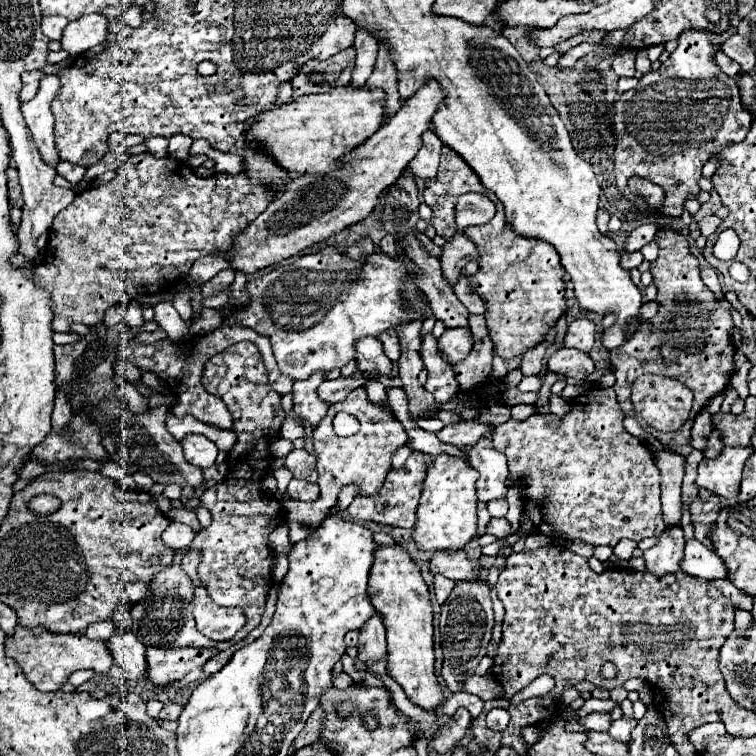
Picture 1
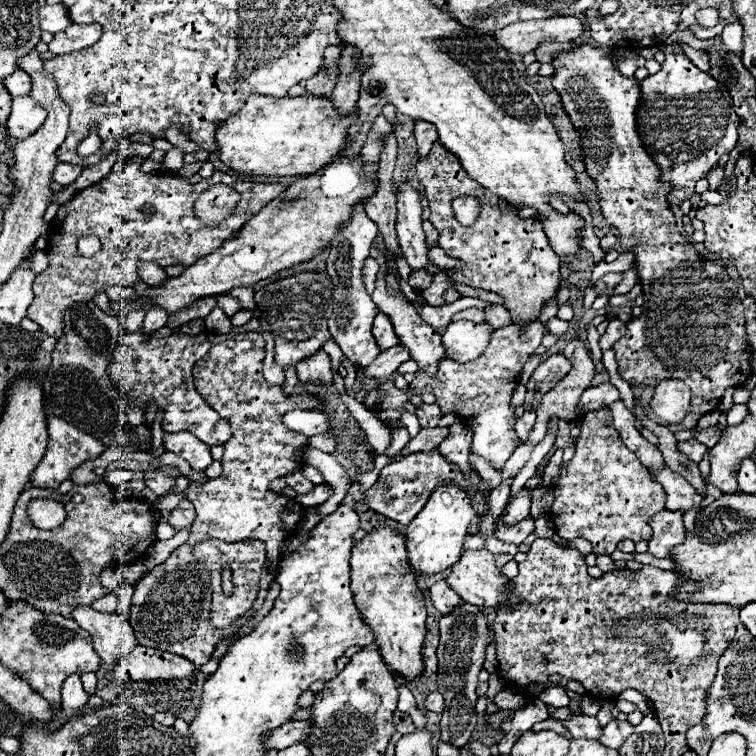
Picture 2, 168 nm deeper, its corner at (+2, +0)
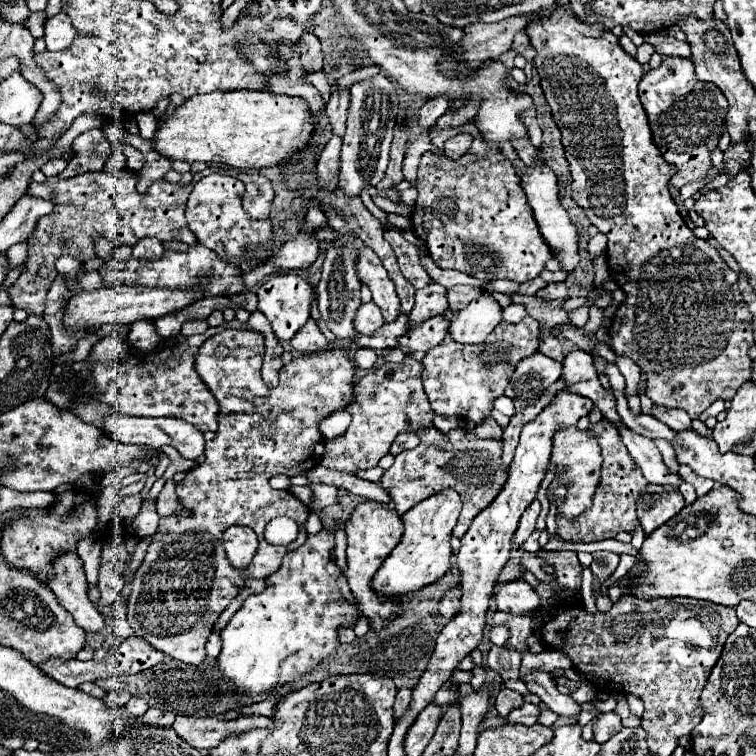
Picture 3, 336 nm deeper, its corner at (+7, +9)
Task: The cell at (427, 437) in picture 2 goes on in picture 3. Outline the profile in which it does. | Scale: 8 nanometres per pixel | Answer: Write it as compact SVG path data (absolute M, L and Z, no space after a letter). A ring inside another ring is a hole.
M402 433L402 435L398 435L394 439L394 443L390 447L390 453L398 455L398 453L402 453L406 449L414 449L416 445L418 445L418 435L414 435L414 433Z

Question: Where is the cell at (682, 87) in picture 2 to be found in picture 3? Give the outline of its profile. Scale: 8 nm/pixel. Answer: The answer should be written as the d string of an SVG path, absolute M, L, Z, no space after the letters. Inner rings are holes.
M664 57L658 69L650 69L640 81L640 101L648 113L648 121L654 133L654 143L662 157L676 165L676 173L670 183L684 187L690 181L706 177L712 169L710 151L718 147L720 131L728 113L728 101L722 91L712 83L702 83L694 75L690 59Z

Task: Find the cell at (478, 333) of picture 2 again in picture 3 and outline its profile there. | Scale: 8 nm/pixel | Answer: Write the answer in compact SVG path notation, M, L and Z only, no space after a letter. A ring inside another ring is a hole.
M482 293L478 299L468 303L458 315L452 319L450 335L458 343L484 343L492 329L502 321L502 307L498 301Z

